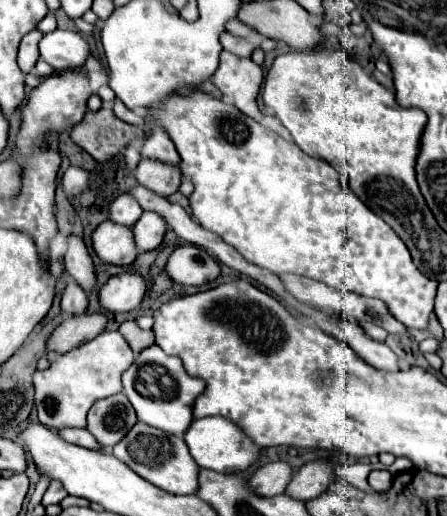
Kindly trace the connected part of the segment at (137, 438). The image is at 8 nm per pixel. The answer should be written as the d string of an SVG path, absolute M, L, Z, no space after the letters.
M135 423L135 427L113 447L113 453L119 461L123 461L127 467L131 467L139 477L147 479L149 483L161 487L167 493L175 495L191 495L199 487L197 475L199 467L195 465L183 437L165 433L161 429L155 429L145 423Z

